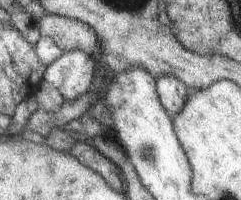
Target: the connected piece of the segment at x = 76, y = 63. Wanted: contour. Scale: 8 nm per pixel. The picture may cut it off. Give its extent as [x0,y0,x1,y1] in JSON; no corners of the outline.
[43,50,95,102]

